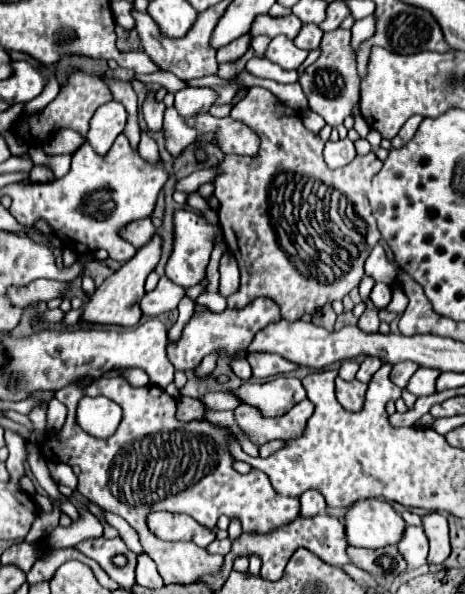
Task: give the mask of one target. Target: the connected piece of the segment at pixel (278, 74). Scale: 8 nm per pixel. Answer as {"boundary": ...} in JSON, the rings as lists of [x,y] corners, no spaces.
{"boundary":[[[253,56],[253,58],[247,62],[245,70],[247,70],[249,74],[253,74],[253,76],[269,78],[269,80],[275,80],[275,82],[285,82],[285,84],[297,82],[297,78],[299,78],[299,74],[297,74],[295,70],[287,72],[287,70],[283,70],[281,66],[273,64],[271,60],[267,60],[267,58],[257,58],[257,56]]]}

